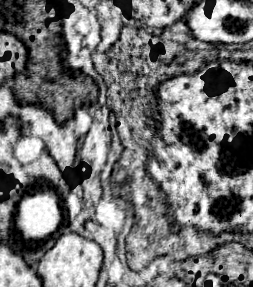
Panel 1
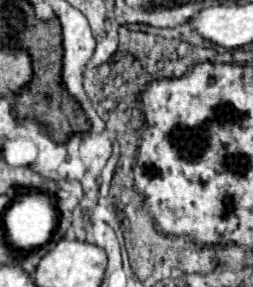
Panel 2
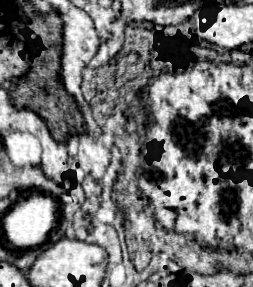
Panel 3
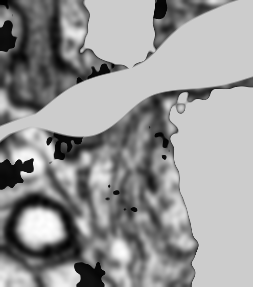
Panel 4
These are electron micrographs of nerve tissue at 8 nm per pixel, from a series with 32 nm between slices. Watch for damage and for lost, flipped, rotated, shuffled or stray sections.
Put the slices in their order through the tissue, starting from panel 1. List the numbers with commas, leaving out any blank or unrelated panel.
1, 4, 3, 2

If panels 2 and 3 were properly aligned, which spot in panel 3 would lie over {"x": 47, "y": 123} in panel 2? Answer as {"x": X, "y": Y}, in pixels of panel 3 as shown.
{"x": 46, "y": 120}

